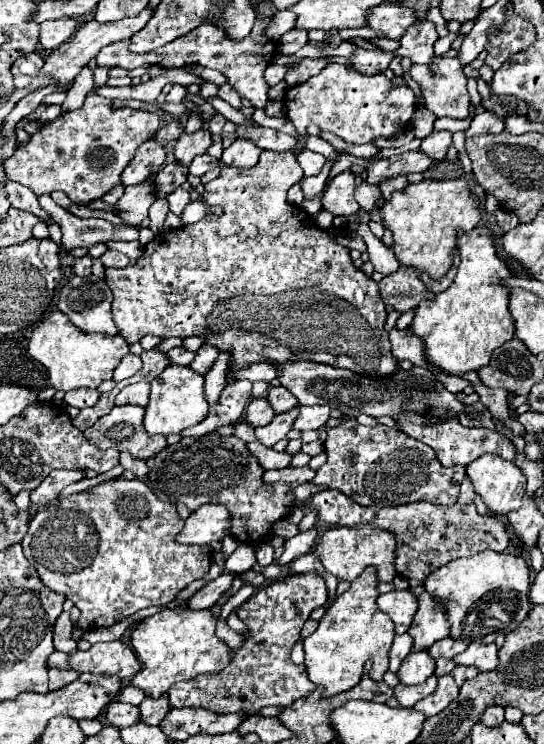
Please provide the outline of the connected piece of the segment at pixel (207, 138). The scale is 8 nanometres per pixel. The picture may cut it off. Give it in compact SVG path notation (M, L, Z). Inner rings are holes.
M207 127L199 129L199 131L193 133L193 135L185 135L185 133L183 133L183 135L177 139L177 143L175 143L175 151L173 151L173 153L175 153L175 161L177 161L177 163L183 163L185 167L189 167L189 163L193 161L193 157L205 153L211 143L213 143L213 141L211 141L211 133L209 133Z

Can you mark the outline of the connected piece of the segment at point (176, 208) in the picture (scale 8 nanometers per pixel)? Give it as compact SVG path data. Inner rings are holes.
M177 187L171 195L167 195L167 201L169 201L169 209L171 209L175 215L181 215L183 209L185 209L185 205L187 205L191 199L189 199L189 193L187 193L185 189Z

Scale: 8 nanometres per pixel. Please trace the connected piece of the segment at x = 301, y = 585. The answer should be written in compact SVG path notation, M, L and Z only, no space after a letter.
M307 571L307 573L299 573L299 575L285 575L285 579L277 579L261 589L257 589L239 609L237 615L239 619L247 625L247 633L243 635L243 645L241 649L231 649L233 659L229 661L229 665L217 673L211 675L199 675L193 681L180 681L173 684L167 691L167 699L171 708L184 707L201 707L219 715L227 715L227 713L245 713L245 715L255 715L259 713L263 707L269 705L279 705L279 707L287 707L291 701L307 697L315 685L309 681L305 665L295 665L289 659L289 653L295 645L295 641L299 639L299 633L303 629L303 623L309 619L311 611L321 607L327 601L327 587L325 581L319 573L315 571Z

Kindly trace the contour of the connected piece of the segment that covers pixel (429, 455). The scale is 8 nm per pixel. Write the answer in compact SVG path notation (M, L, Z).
M355 419L327 429L327 441L323 443L323 447L327 461L311 483L323 485L327 489L337 489L365 507L393 507L415 501L453 505L465 479L465 467L443 467L429 445L389 427L365 427Z

